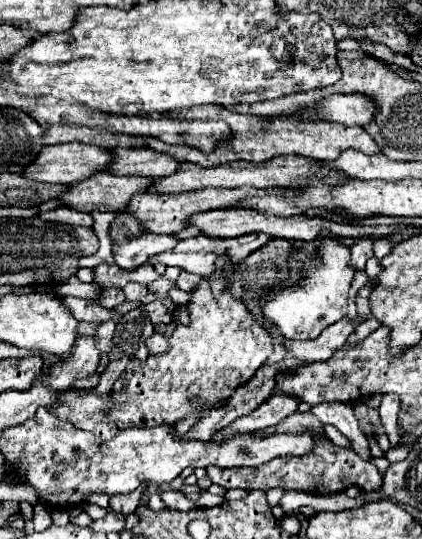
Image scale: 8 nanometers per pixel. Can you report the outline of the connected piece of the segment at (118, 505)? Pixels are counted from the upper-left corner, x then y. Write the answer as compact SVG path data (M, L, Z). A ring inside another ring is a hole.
M141 483L141 487L137 487L137 491L131 491L129 495L113 495L111 497L111 505L109 505L109 511L115 511L115 513L133 513L139 505L139 497L141 493L147 491L145 483Z

